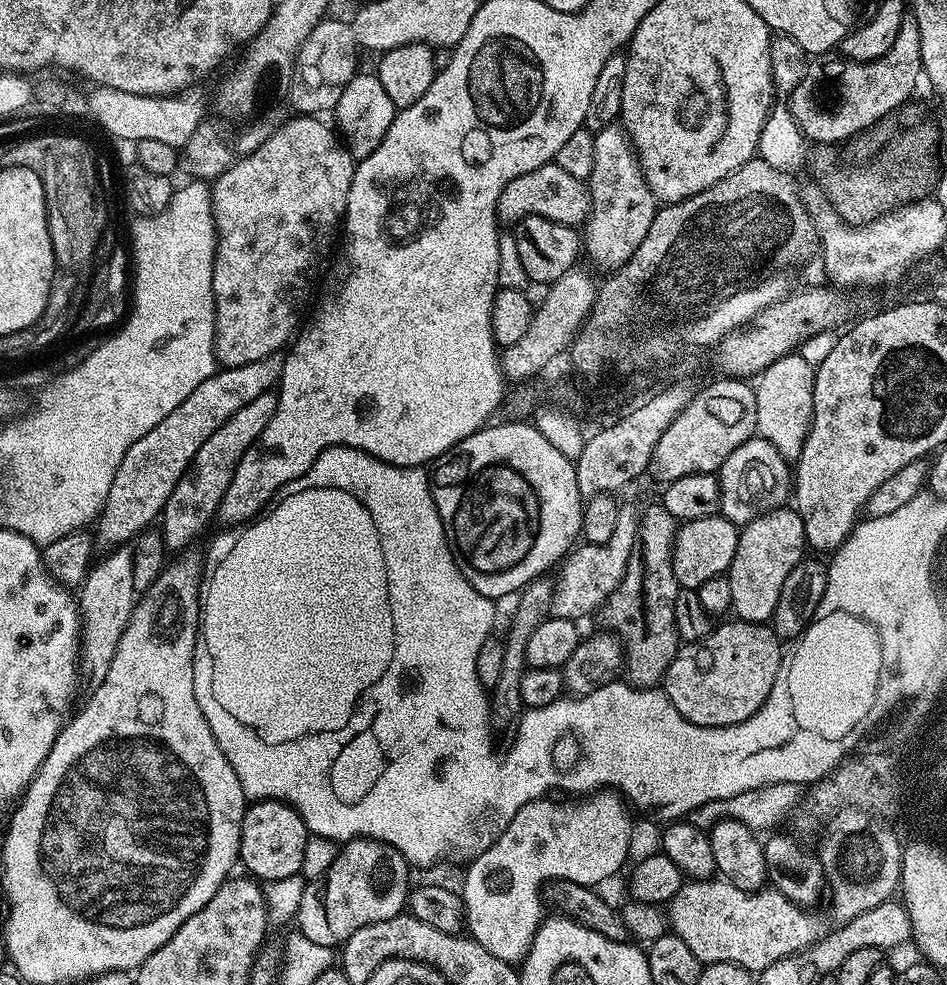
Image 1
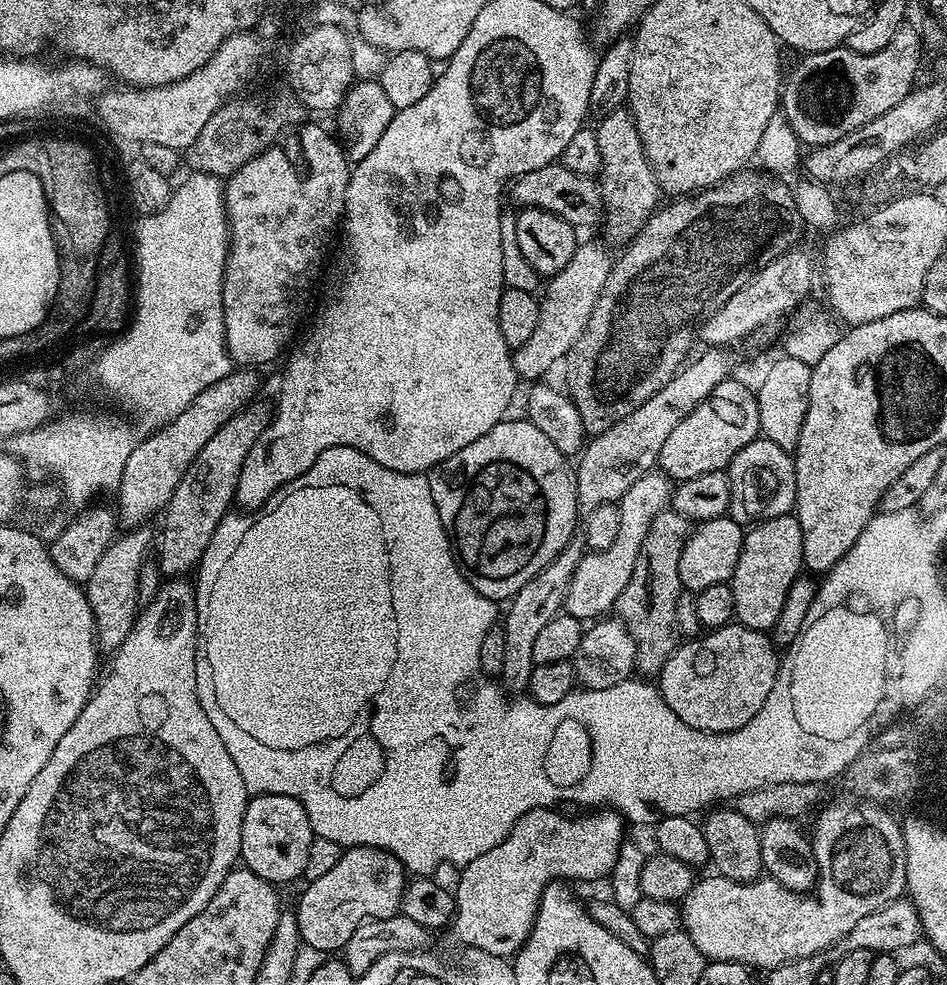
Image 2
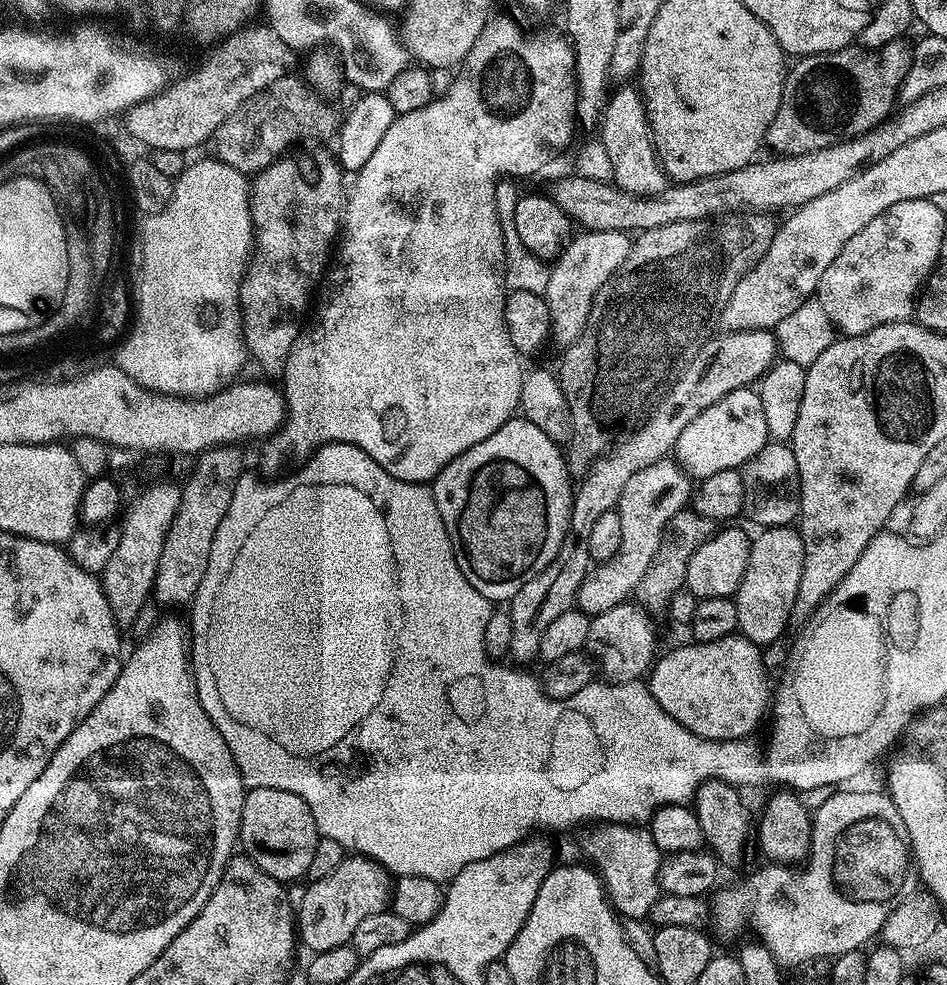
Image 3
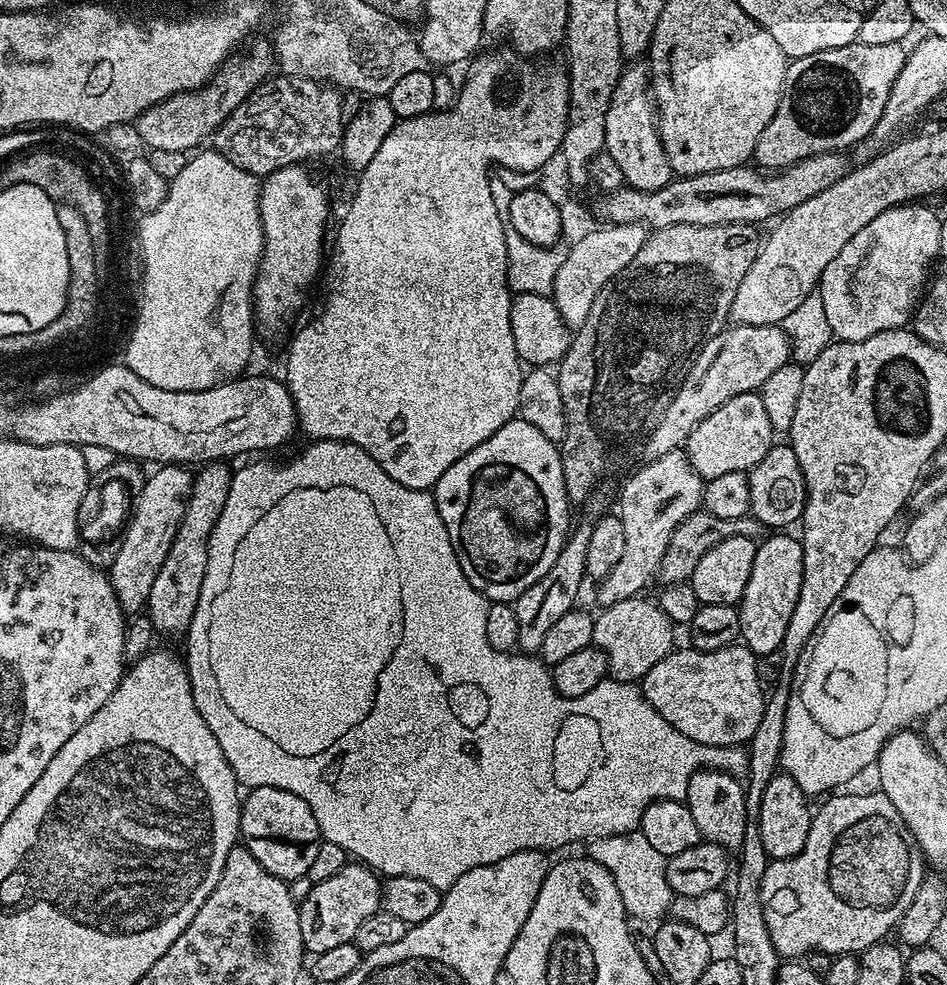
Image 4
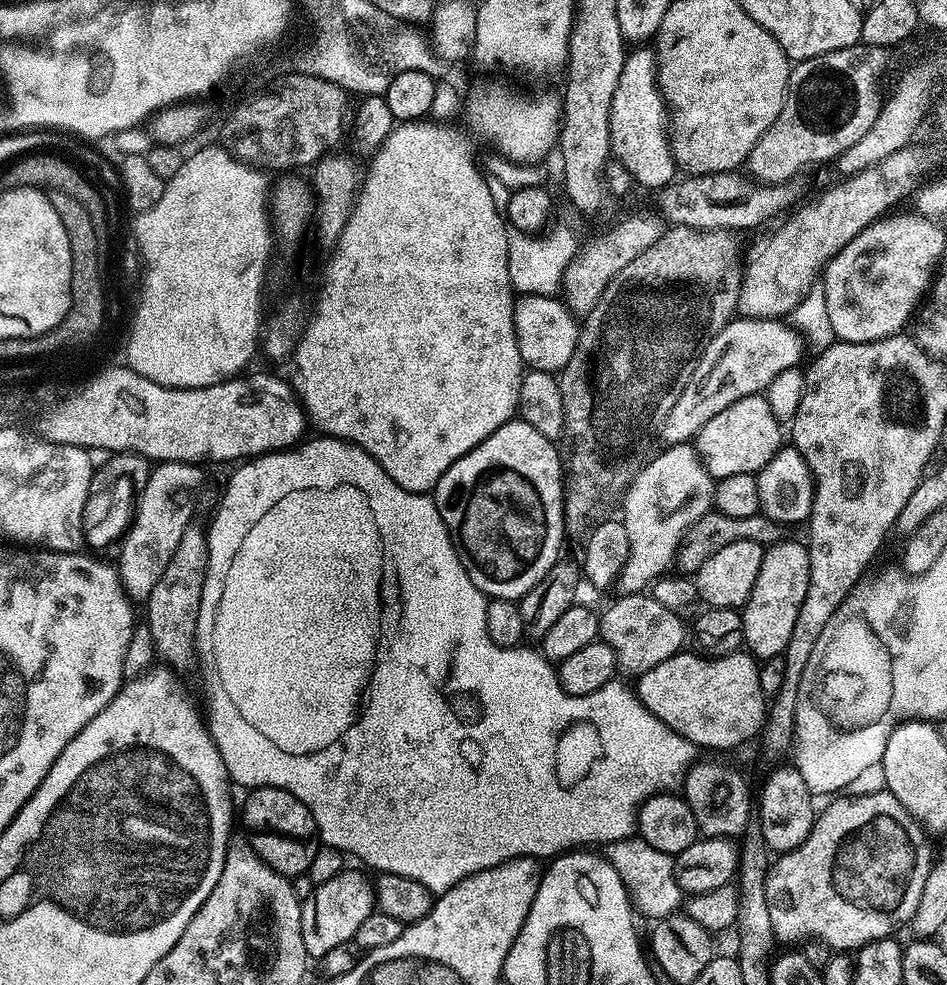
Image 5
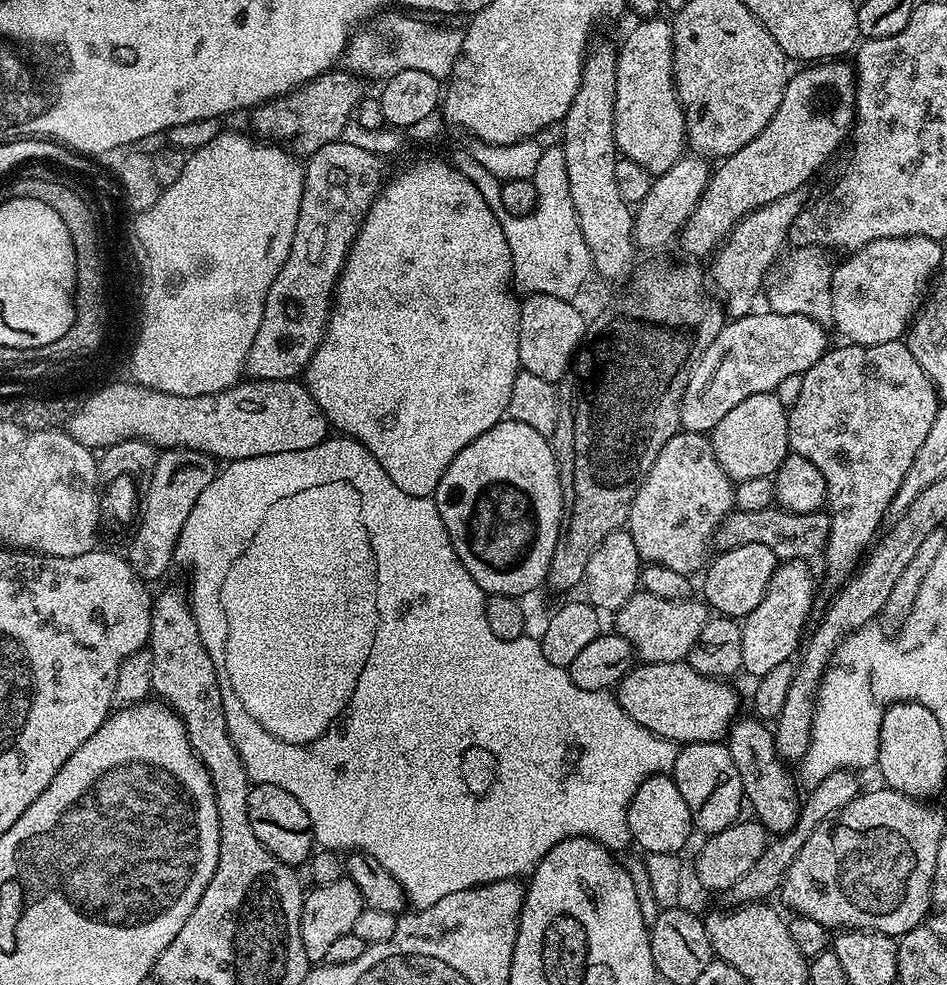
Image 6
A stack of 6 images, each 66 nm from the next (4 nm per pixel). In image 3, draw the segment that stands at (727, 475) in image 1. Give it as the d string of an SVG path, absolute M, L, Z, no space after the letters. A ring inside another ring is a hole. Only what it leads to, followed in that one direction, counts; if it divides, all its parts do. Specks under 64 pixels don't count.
M769 442L758 454L748 459L742 469L744 479L744 504L743 515L748 515L754 523L760 524L761 529L782 528L791 525L798 516L798 493L800 491L800 479L798 478L798 462L794 462L794 454L791 447L784 442Z

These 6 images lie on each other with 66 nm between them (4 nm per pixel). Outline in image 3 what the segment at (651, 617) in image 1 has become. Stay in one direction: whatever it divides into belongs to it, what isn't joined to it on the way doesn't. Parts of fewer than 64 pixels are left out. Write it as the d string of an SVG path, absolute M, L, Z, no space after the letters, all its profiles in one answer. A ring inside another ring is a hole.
M685 510L674 514L670 522L664 528L664 537L660 539L658 550L646 570L642 574L642 582L638 582L634 593L635 603L639 604L644 612L667 613L668 604L674 598L674 594L684 588L686 578L686 566L690 562L690 554L698 550L702 542L711 538L714 531L714 522L710 518L702 518L702 514L691 510Z

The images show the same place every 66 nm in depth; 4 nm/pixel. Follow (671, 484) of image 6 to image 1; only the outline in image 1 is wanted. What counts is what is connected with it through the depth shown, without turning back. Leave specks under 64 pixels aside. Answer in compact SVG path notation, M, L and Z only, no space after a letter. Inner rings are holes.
M622 514L618 518L618 526L614 526L614 534L608 544L584 542L573 547L559 565L558 571L555 573L557 576L554 576L550 601L551 615L577 622L583 621L583 616L590 615L592 611L593 615L624 577L624 571L630 562L630 554L632 547L636 544L637 535L637 517Z

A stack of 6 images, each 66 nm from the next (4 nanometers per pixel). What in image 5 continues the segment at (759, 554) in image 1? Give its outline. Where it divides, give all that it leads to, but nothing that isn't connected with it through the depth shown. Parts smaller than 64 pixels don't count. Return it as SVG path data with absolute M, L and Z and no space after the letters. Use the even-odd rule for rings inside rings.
M781 541L765 547L762 560L762 570L758 572L758 582L750 592L750 598L745 602L742 615L744 618L744 644L747 651L757 661L763 662L775 656L783 656L790 642L790 634L794 634L794 622L798 618L798 610L802 610L802 602L806 602L806 590L810 582L810 554L807 543Z

